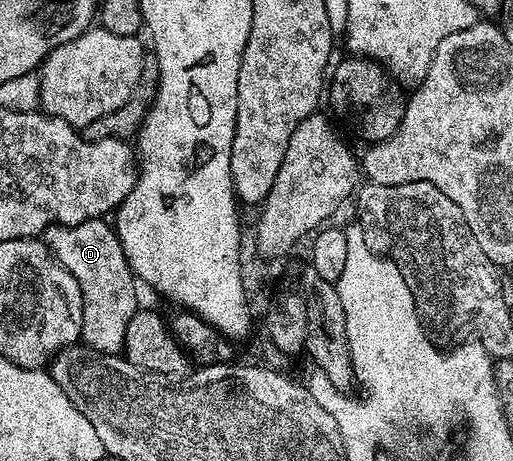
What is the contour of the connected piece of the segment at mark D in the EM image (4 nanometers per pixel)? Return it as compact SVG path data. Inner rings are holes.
M98 218L79 222L78 224L52 224L43 233L43 239L49 245L50 252L58 262L79 282L79 290L83 294L83 326L81 340L86 348L94 348L96 352L120 353L125 346L127 322L139 310L137 304L138 281L133 275L131 266L123 254L123 246L119 242L114 225Z

